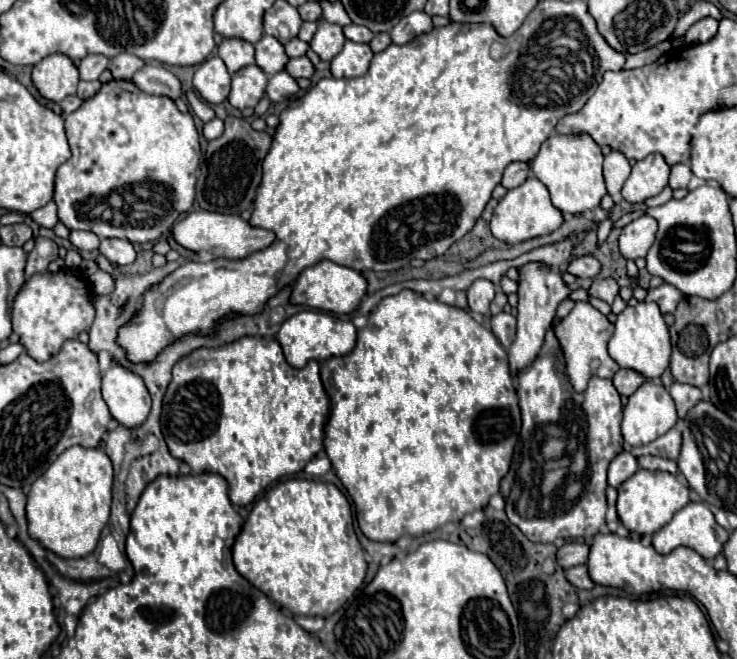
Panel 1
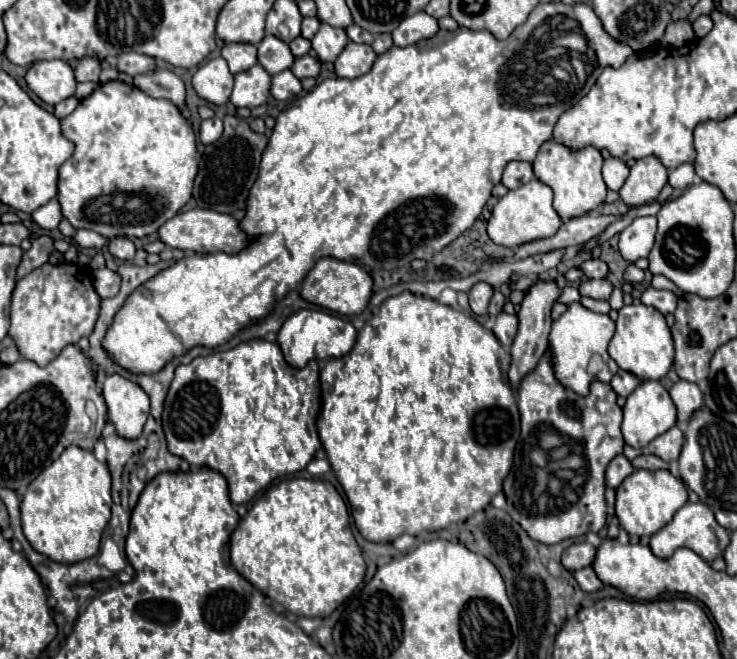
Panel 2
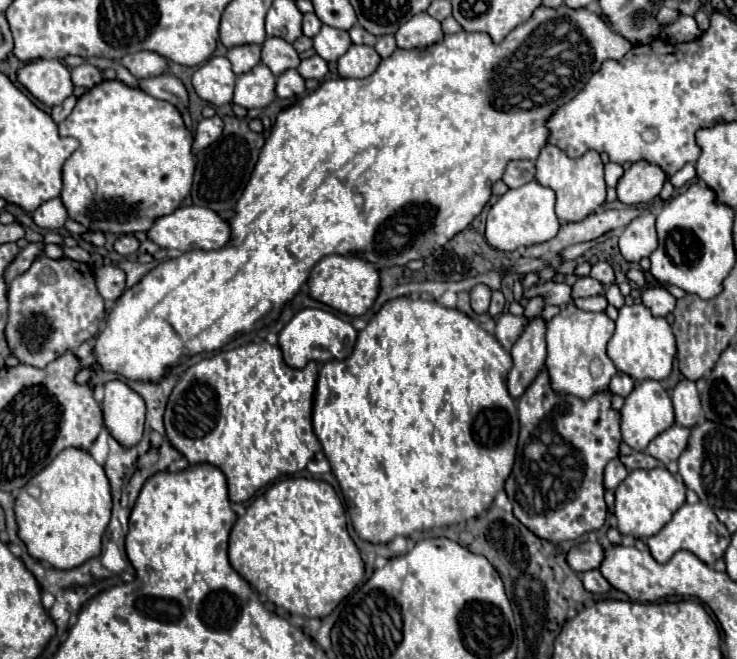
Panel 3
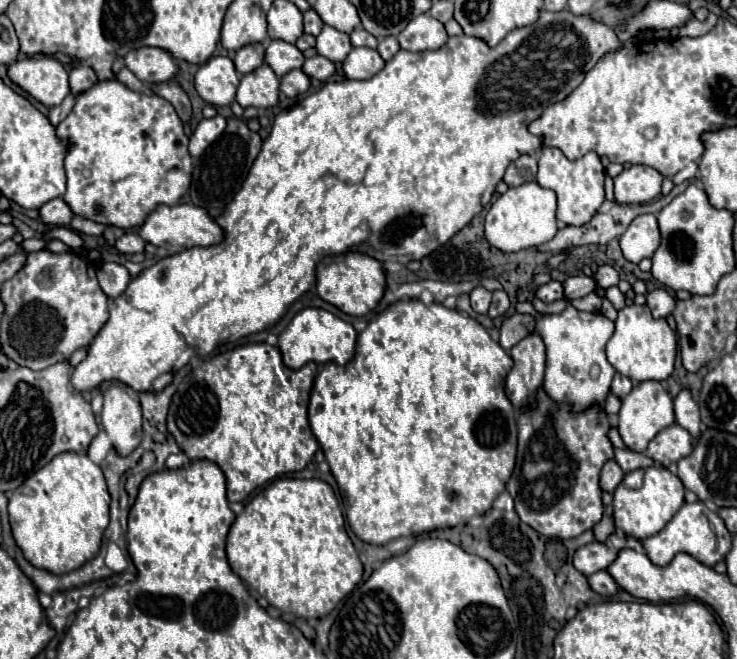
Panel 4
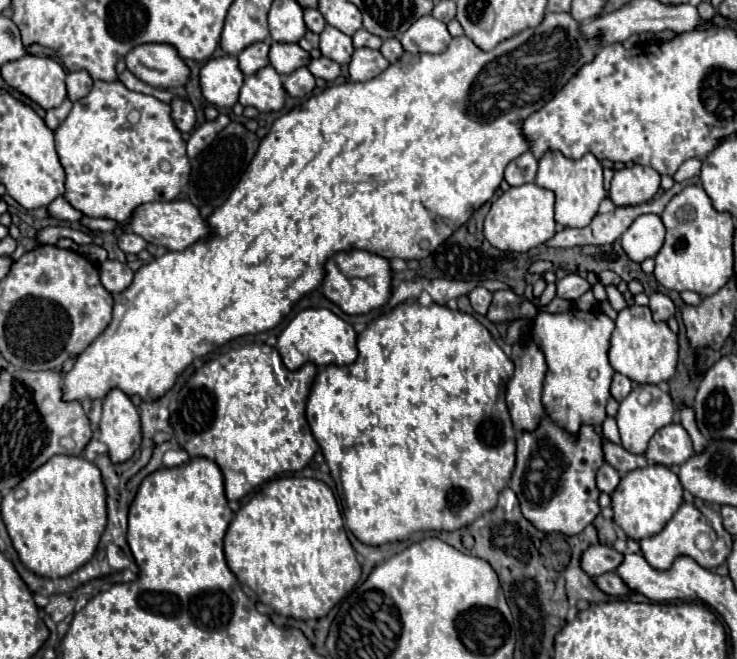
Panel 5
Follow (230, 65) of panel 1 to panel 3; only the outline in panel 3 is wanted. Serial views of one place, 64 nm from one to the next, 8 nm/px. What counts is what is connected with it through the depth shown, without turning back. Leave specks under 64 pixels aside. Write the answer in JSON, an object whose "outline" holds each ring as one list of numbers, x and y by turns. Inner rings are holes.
{"outline":[[258,44,234,46,226,52,226,58,230,60,234,74,244,74,260,62,260,46]]}

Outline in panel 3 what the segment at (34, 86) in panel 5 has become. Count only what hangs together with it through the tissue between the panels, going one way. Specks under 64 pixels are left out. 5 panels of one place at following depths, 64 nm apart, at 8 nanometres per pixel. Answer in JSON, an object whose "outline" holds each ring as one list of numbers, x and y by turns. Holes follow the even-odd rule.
{"outline":[[60,60,28,62,22,70,18,70,18,80,34,98,48,106,64,102,74,90,70,68]]}

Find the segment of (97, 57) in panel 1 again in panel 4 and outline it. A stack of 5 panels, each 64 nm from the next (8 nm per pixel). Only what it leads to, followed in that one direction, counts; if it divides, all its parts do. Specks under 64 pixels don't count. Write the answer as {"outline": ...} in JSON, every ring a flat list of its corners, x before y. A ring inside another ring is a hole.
{"outline":[[76,66,70,70,70,90,72,94,82,94,98,82,96,72,90,66]]}

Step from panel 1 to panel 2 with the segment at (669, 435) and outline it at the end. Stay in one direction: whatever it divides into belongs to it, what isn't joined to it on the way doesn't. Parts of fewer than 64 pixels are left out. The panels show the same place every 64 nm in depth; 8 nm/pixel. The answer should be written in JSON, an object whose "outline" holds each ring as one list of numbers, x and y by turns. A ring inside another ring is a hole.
{"outline":[[672,426,668,432,660,434,656,440,652,440,652,444,648,444,646,448,632,448,632,446,626,446,624,448,624,456,628,456,630,460,640,456,640,454,654,454,666,462,672,462,680,456,680,450,682,450,682,444,684,444,684,434,678,426]]}

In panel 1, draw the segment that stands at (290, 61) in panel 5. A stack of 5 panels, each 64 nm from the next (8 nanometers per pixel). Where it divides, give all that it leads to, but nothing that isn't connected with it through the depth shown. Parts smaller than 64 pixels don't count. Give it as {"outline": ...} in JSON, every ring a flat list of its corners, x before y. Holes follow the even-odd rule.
{"outline":[[262,36,256,44,256,64,266,72,266,74,276,74,284,70,288,56,284,52,284,46,274,38,274,36]]}

